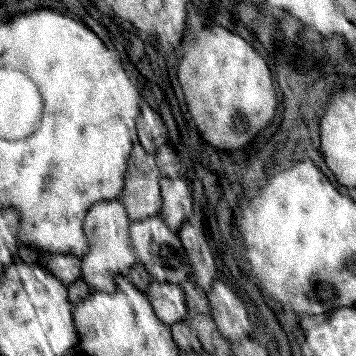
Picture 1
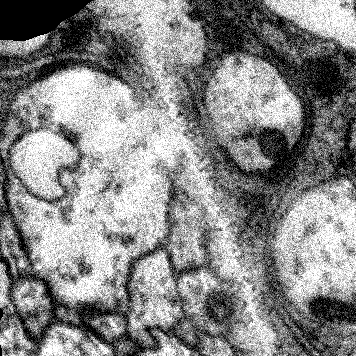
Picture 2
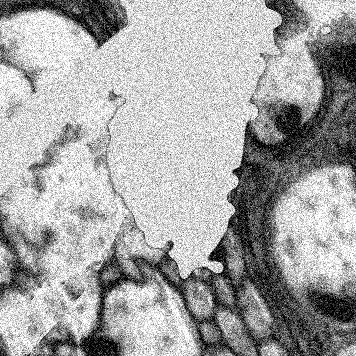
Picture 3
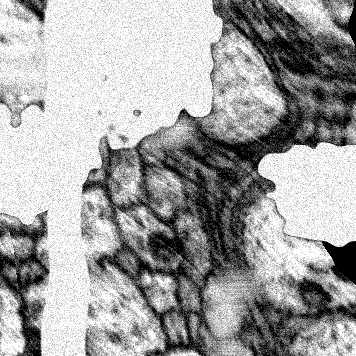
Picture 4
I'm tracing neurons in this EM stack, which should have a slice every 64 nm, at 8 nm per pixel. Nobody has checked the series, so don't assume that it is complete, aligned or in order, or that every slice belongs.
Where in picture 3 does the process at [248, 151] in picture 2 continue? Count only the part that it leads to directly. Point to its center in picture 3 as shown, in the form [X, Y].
[279, 80]

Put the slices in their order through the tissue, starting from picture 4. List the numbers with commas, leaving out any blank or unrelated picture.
4, 1, 3, 2

